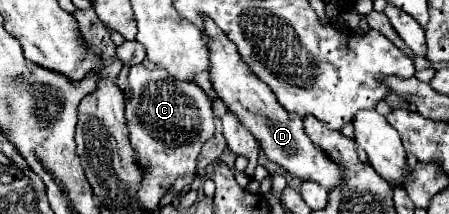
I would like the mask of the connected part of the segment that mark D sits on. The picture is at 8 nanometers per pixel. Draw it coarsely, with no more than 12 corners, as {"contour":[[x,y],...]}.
{"contour":[[214,20],[208,80],[266,158],[332,190],[344,172]]}

